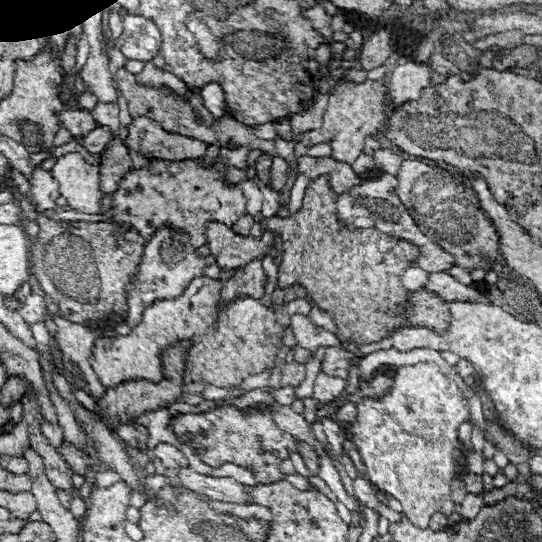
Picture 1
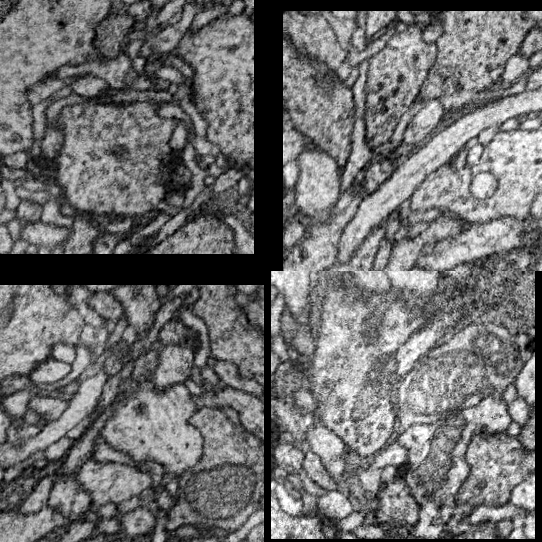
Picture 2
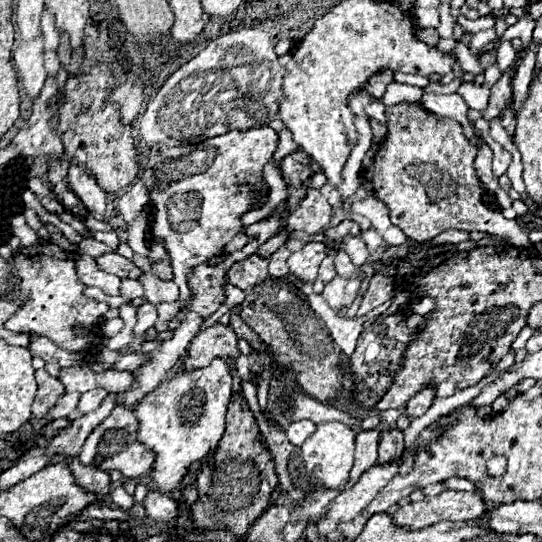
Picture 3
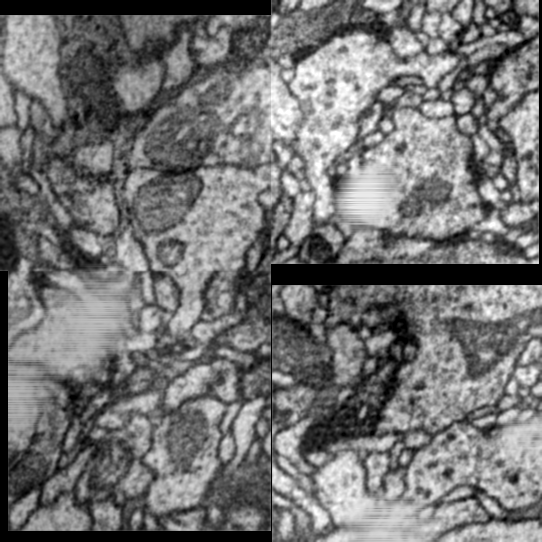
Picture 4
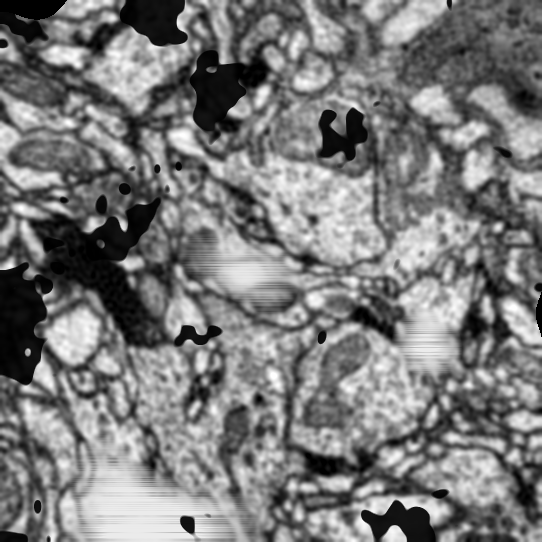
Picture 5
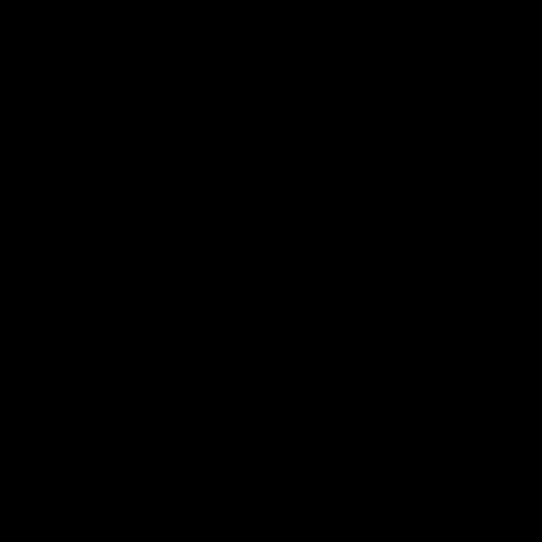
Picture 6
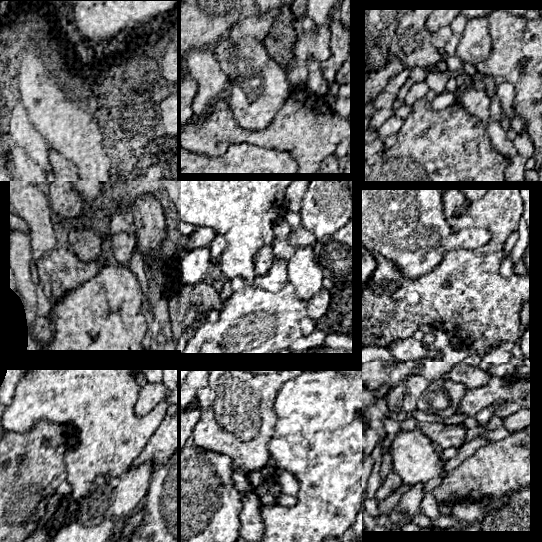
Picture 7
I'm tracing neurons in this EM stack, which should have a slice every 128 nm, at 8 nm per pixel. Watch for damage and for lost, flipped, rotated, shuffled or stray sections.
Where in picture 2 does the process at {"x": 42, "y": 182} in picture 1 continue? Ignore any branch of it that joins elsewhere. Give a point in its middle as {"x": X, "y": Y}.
{"x": 140, "y": 521}

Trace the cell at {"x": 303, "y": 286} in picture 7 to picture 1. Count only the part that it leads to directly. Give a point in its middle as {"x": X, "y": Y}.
{"x": 304, "y": 333}

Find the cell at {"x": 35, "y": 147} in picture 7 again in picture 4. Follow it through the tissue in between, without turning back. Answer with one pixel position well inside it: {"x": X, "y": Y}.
{"x": 0, "y": 97}

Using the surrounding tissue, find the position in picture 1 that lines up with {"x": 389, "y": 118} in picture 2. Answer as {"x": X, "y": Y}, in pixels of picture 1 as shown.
{"x": 186, "y": 441}

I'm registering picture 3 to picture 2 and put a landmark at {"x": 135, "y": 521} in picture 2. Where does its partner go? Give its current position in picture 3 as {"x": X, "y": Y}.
{"x": 147, "y": 494}

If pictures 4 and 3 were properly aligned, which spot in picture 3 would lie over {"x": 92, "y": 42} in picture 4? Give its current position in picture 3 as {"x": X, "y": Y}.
{"x": 115, "y": 1}

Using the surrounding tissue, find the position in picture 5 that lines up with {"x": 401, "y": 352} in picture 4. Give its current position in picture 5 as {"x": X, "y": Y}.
{"x": 202, "y": 381}

